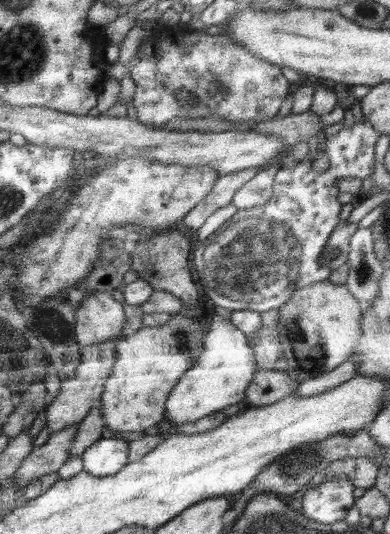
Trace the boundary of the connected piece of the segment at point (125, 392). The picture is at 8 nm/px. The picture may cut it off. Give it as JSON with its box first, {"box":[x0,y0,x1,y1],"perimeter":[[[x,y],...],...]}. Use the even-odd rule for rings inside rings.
{"box":[100,311,209,434],"perimeter":[[[179,311],[163,325],[128,331],[118,340],[113,370],[100,401],[107,434],[143,432],[151,425],[163,424],[167,396],[201,355],[209,329],[206,321],[200,322]]]}

